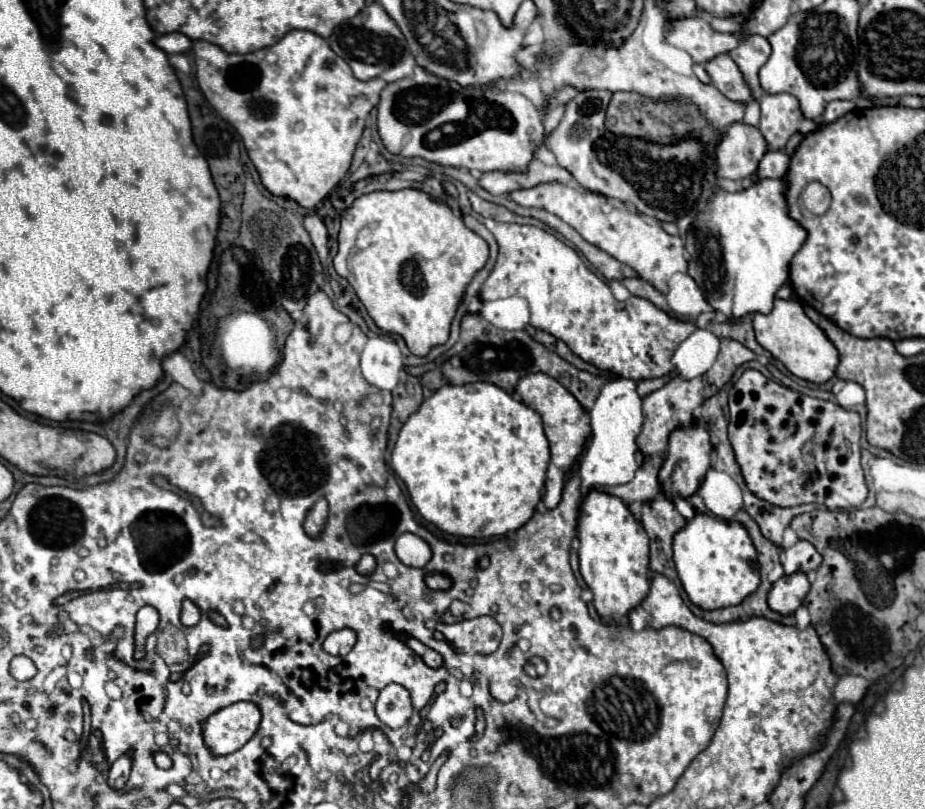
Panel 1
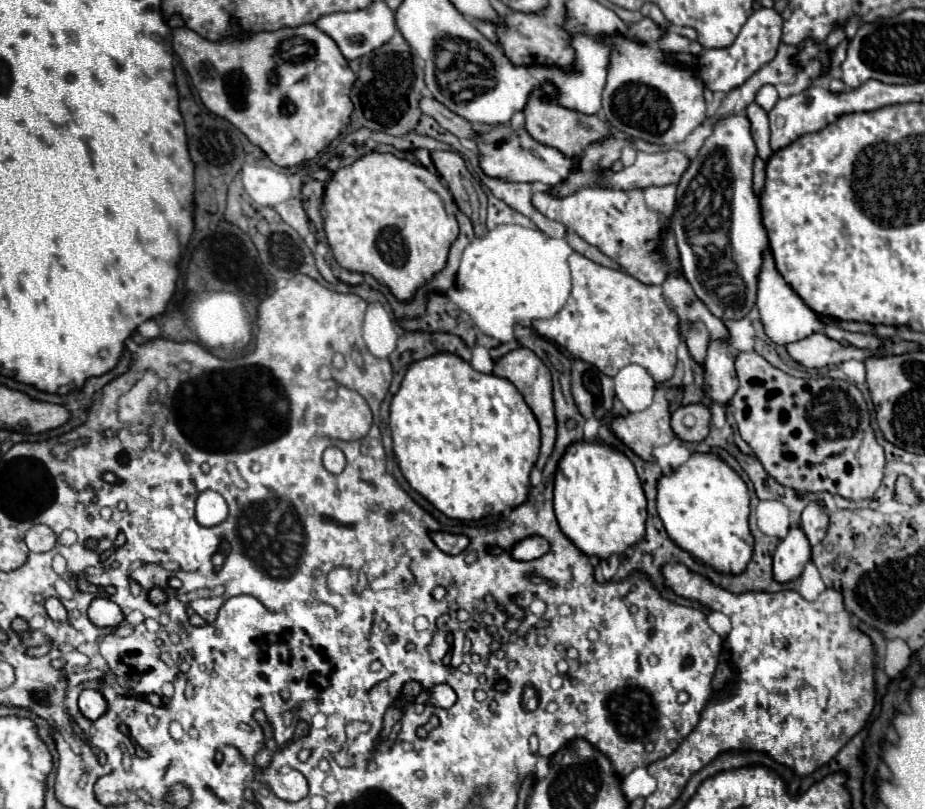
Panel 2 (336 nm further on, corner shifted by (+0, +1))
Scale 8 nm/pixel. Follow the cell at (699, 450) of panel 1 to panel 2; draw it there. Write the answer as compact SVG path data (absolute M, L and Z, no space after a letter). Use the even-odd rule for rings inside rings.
M712 340L704 362L704 390L716 404L726 404L738 390L734 356L728 352L728 346L726 340Z

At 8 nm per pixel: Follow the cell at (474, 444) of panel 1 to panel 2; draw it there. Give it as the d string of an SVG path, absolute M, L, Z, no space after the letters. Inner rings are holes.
M434 354L412 362L390 404L394 456L408 480L434 508L456 520L478 520L522 504L530 490L530 470L540 448L540 430L516 386L500 376L482 374L456 354Z

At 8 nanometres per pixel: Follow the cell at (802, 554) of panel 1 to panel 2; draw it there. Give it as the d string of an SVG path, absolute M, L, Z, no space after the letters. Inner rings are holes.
M810 502L800 518L800 528L806 532L812 546L820 544L828 530L828 514L820 502Z

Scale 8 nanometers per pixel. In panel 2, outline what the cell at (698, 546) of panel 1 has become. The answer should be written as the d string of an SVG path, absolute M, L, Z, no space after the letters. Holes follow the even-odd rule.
M692 452L688 462L656 482L658 514L668 536L696 560L726 574L740 574L750 562L754 538L748 530L750 496L744 480L714 452Z

